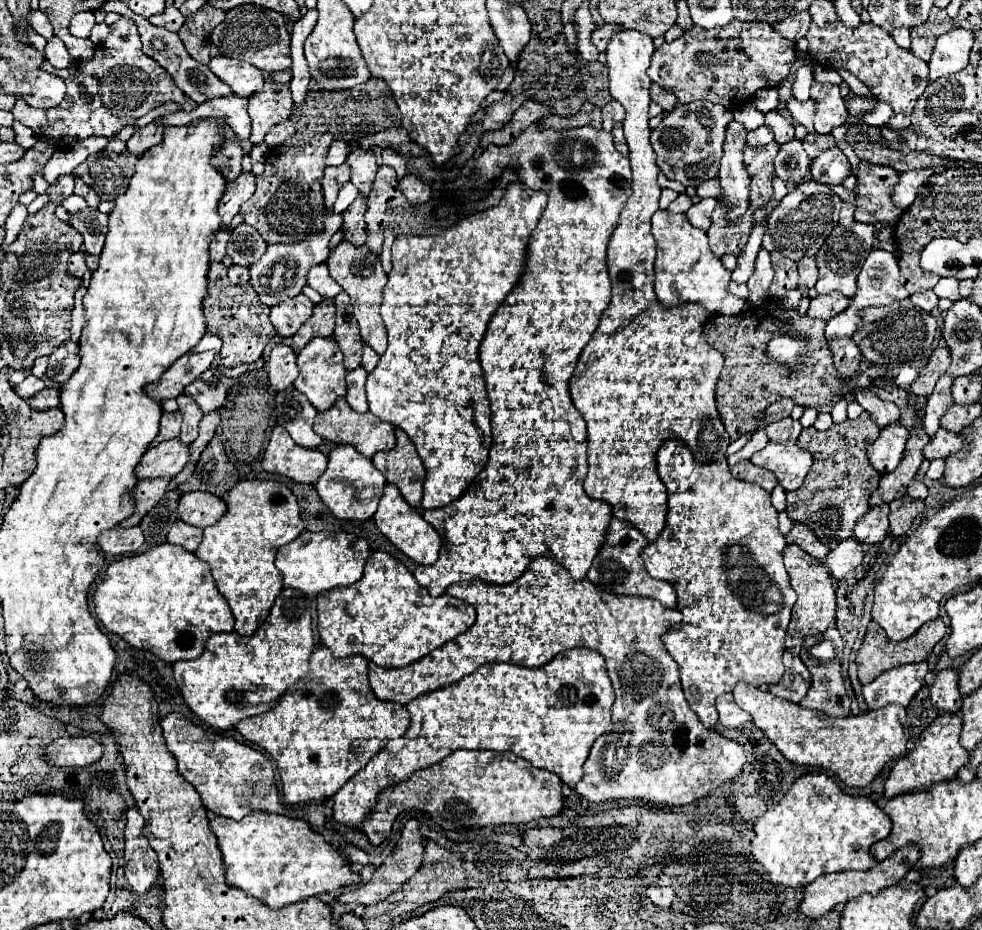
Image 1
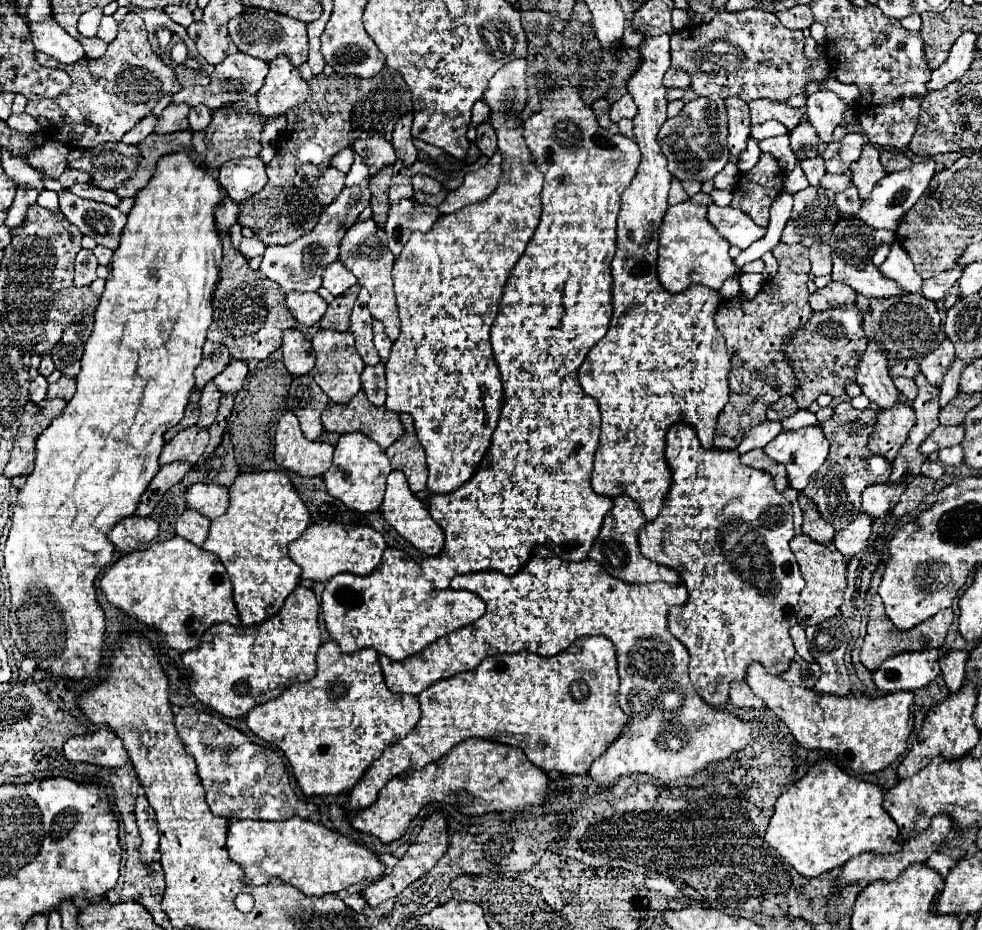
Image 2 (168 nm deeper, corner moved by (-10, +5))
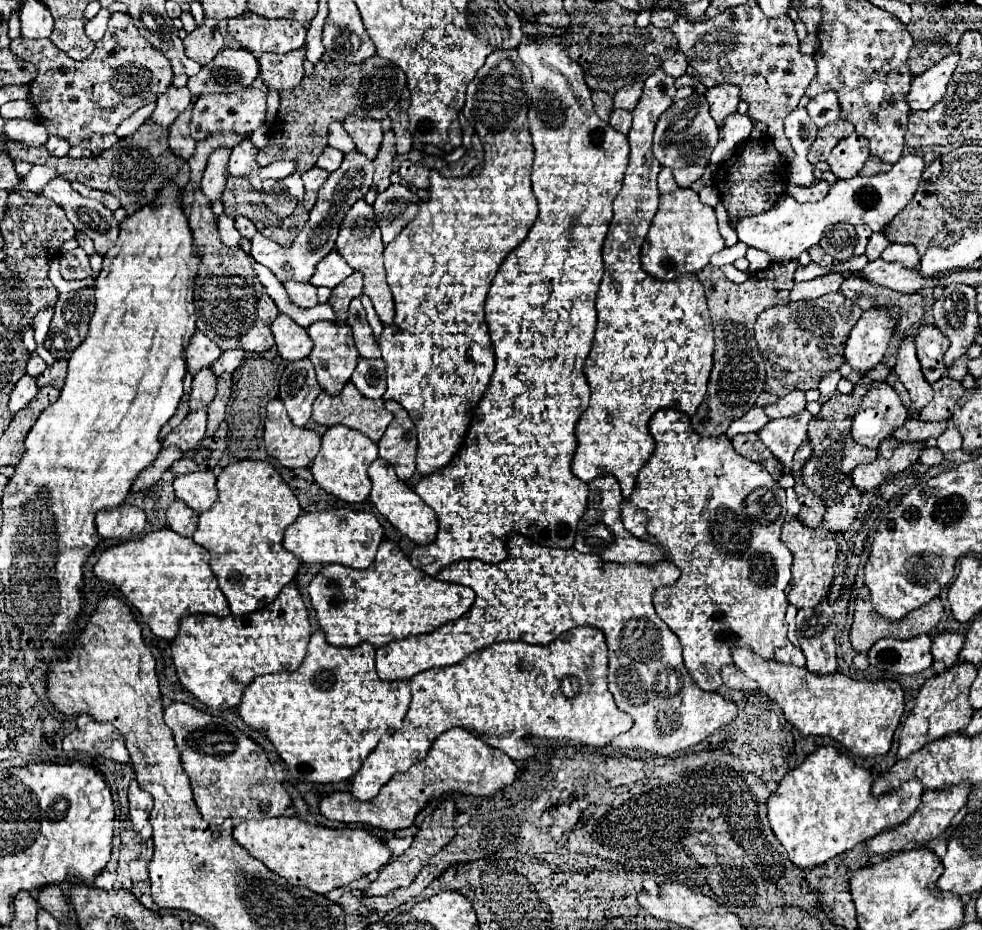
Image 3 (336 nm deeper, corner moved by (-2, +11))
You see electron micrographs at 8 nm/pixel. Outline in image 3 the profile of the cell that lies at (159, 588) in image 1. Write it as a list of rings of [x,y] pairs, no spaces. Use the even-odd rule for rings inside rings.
[[[171,528],[107,548],[99,556],[93,570],[99,580],[115,584],[125,594],[157,638],[173,640],[179,632],[177,626],[181,618],[187,614],[231,614],[227,598],[219,590],[217,580],[209,570],[209,552],[195,544],[193,538],[183,538]]]

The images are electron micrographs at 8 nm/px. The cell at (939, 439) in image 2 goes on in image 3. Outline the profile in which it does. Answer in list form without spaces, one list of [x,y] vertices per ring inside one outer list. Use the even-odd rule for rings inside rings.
[[[909,418],[901,428],[893,430],[893,436],[897,440],[927,440],[927,438],[939,438],[945,428],[947,428],[945,422],[923,422]]]

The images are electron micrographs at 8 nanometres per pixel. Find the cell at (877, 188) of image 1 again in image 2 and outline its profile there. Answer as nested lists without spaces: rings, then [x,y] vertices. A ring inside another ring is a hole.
[[[865,144],[859,162],[851,166],[851,180],[859,190],[861,200],[869,200],[873,186],[885,176],[885,168],[879,160],[879,150],[873,144]]]

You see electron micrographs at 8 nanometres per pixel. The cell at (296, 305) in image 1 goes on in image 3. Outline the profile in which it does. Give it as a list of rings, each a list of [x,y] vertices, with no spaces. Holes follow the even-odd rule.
[[[285,280],[285,290],[289,298],[301,306],[301,308],[311,308],[317,306],[317,288],[311,286],[309,282],[297,282],[297,280]]]

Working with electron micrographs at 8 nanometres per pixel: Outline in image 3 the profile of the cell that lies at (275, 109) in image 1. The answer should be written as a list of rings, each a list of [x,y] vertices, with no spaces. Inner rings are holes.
[[[305,46],[287,54],[261,54],[261,76],[267,88],[289,90],[295,88],[303,78]]]

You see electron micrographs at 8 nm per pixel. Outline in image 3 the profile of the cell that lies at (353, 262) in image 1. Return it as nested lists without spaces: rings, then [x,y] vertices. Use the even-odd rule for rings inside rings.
[[[363,198],[357,200],[351,210],[345,214],[341,228],[339,228],[339,238],[337,238],[337,252],[347,260],[347,264],[353,270],[361,270],[365,276],[365,288],[363,292],[373,300],[373,306],[381,318],[381,322],[387,326],[391,324],[395,316],[393,308],[393,296],[389,290],[389,284],[385,280],[385,268],[383,268],[383,242],[381,242],[381,232],[373,214],[373,206],[369,206]]]

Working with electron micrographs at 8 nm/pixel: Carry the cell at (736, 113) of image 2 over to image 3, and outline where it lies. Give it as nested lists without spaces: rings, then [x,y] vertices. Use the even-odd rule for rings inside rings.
[[[715,84],[707,88],[705,98],[709,102],[709,112],[717,120],[717,124],[723,124],[729,114],[737,112],[737,104],[741,100],[739,88],[735,84]]]

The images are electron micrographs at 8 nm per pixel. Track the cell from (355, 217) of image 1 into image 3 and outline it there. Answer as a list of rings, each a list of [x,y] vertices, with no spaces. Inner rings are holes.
[[[387,130],[383,134],[383,142],[381,142],[381,150],[377,154],[377,158],[373,160],[375,164],[375,188],[377,192],[383,192],[383,188],[387,188],[391,182],[389,182],[389,176],[393,174],[393,160],[395,160],[397,152],[395,152],[395,134],[391,130]]]

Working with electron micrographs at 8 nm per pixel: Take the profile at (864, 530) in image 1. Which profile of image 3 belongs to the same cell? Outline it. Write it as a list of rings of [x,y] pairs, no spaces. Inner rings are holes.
[[[893,436],[885,438],[877,448],[877,460],[869,464],[859,464],[853,472],[853,484],[855,488],[873,490],[893,478],[897,472],[905,470],[919,459],[921,450],[925,448],[925,442],[901,442]]]

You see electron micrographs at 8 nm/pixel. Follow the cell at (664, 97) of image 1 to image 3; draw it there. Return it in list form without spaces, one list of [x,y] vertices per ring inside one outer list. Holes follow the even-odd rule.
[[[677,52],[671,60],[665,60],[661,68],[663,68],[663,72],[667,72],[669,76],[679,78],[679,76],[687,74],[687,68],[689,68],[689,64],[687,64],[687,56],[685,56],[683,52]]]

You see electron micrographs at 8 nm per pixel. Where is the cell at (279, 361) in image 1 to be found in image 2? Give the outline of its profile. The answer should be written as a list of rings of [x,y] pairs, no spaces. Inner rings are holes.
[[[295,328],[283,332],[283,364],[289,374],[303,376],[313,370],[315,364],[315,352],[311,348],[311,342]]]

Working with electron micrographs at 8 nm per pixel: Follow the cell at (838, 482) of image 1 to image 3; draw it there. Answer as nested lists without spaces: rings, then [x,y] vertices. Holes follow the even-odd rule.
[[[833,394],[829,402],[823,404],[821,412],[813,416],[809,424],[809,440],[813,444],[813,456],[803,466],[803,480],[807,488],[811,488],[815,494],[819,494],[825,502],[837,500],[851,488],[851,470],[863,462],[871,462],[877,456],[877,450],[857,444],[851,438],[851,420],[857,412],[861,396],[843,396]]]

